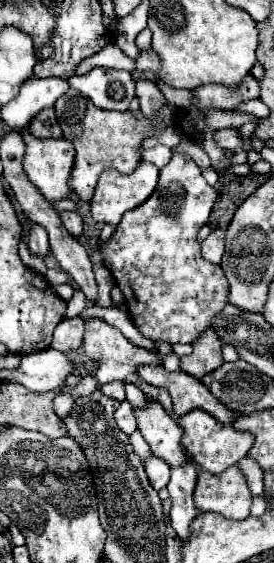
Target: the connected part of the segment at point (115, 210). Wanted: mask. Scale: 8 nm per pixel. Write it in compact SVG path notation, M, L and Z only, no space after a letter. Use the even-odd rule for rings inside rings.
M140 162L140 166L136 168L136 172L128 174L128 176L122 176L116 170L104 170L104 174L98 180L92 204L90 204L92 218L96 222L118 226L124 212L128 212L128 210L144 204L146 198L152 196L154 188L158 186L158 174L160 174L160 170L156 166L152 166L152 164L146 164L146 162Z

